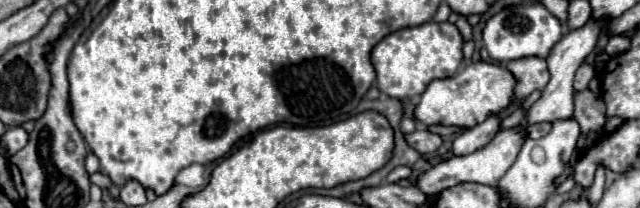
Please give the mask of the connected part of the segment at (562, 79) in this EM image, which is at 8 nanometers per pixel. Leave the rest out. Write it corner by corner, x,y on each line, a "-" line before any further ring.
588,20
586,26
572,30
568,34
562,36
562,40
552,48
548,60
548,68
550,68
550,82
546,84
546,88
542,90
542,96
532,104
532,108
528,110
528,118
526,124
536,124
536,122
554,122
558,118
566,118
572,116
574,112
574,104
572,104
572,96
574,96
574,88
572,88
572,80
574,80
574,72
578,68
578,64
584,62
584,58
594,50
596,40
598,40
598,32
604,24
594,24
594,20

